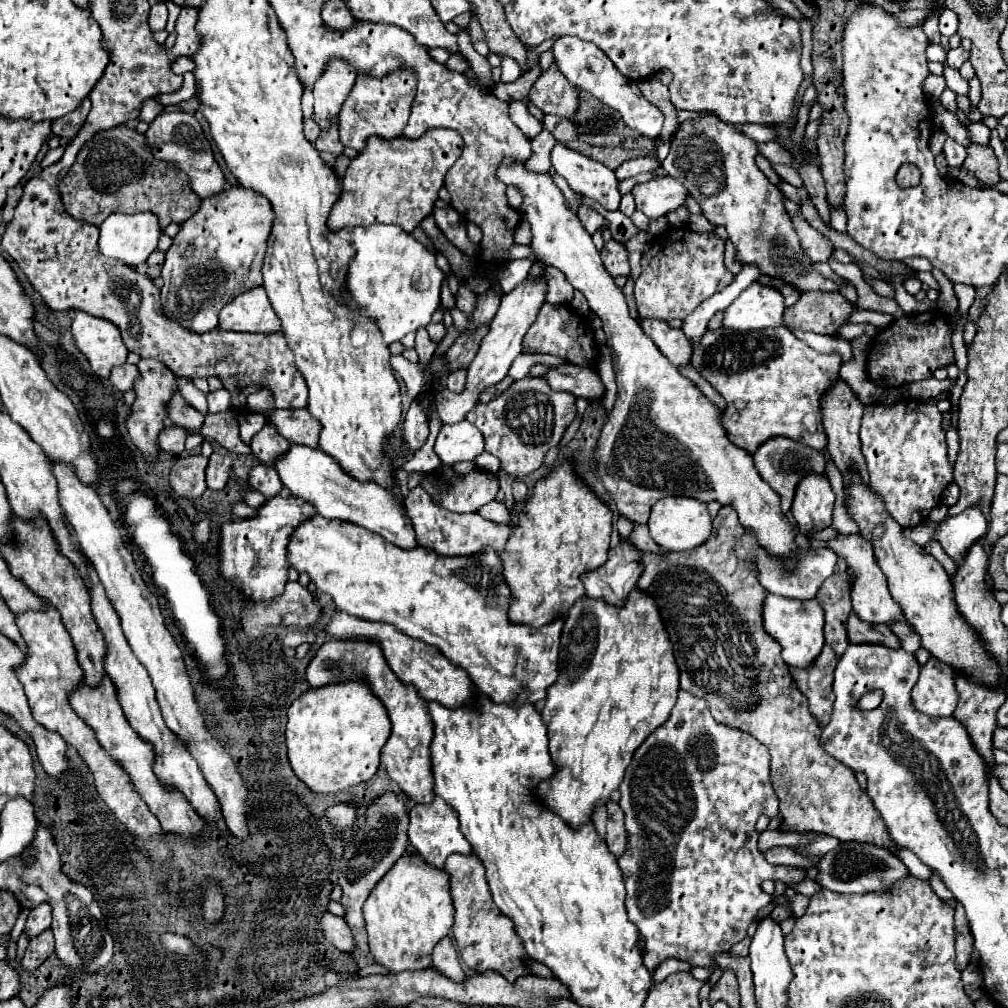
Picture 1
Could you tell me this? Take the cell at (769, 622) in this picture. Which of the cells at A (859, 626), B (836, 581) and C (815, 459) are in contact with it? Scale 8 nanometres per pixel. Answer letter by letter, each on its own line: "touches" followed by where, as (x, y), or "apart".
A: apart
B: touches (823, 619)
C: apart

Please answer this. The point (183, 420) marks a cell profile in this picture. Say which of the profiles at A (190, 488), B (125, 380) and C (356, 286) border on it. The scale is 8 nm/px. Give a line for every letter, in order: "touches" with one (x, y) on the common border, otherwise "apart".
A: apart
B: apart
C: apart

